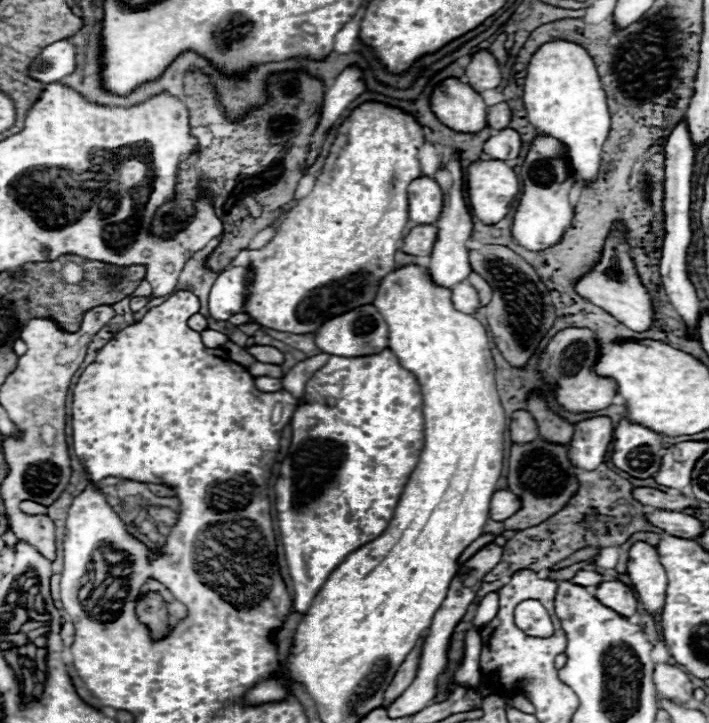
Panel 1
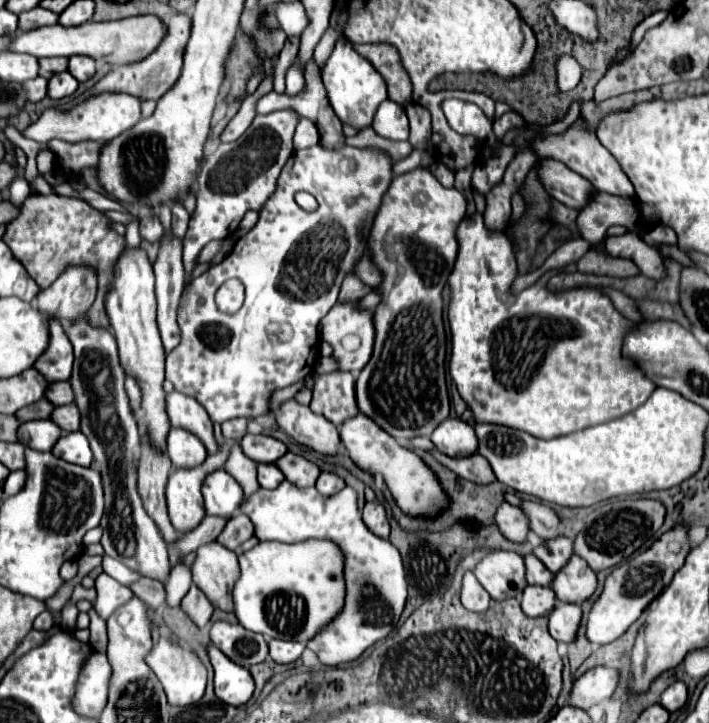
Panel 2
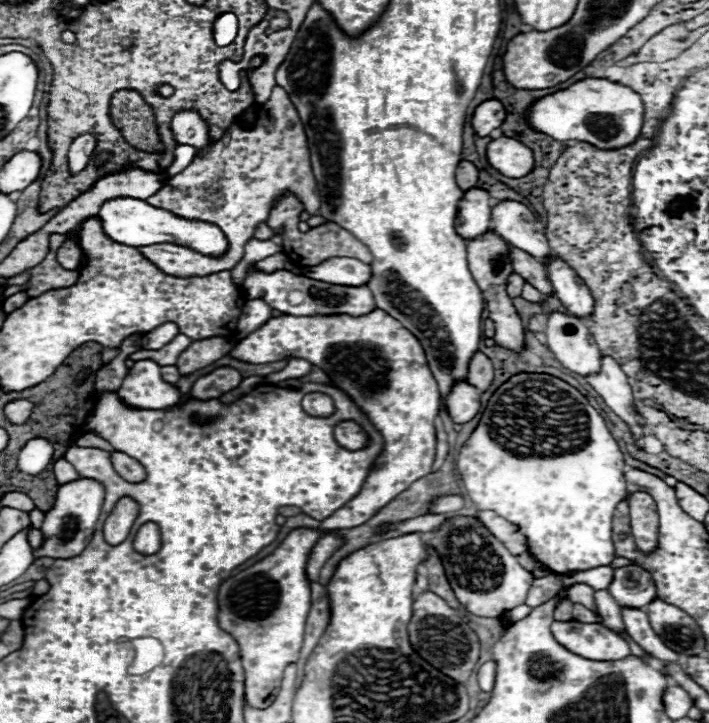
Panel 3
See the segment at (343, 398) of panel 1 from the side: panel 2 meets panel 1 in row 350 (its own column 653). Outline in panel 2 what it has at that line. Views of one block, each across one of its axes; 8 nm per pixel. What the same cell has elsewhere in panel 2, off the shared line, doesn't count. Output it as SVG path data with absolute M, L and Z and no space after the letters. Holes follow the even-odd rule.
M474 212L468 218L462 218L458 228L456 228L456 236L458 236L458 256L456 256L456 262L454 262L454 270L448 278L450 288L452 288L452 302L450 302L450 312L448 312L450 330L452 330L450 376L456 382L460 396L464 398L468 408L474 412L476 422L510 426L510 428L516 428L516 430L524 430L524 432L528 432L536 438L558 438L558 436L564 436L564 434L572 434L572 432L578 432L578 430L620 418L620 416L636 410L640 404L644 404L650 398L650 394L658 388L652 380L646 380L646 376L642 376L640 368L634 368L634 360L626 360L626 356L622 356L622 332L626 332L626 328L630 328L630 320L624 318L614 308L614 304L610 302L608 296L604 296L600 290L594 290L594 288L572 288L568 292L554 294L554 292L546 290L544 278L540 278L534 286L526 288L524 292L512 296L510 284L514 280L514 274L518 274L512 242L502 232L488 230L484 226L484 218L482 218L480 212Z

